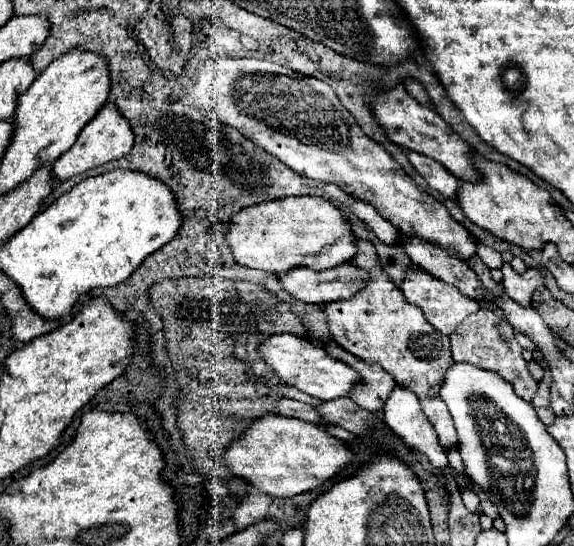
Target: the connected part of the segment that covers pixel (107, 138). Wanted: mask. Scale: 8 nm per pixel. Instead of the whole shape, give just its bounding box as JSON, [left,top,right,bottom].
[53,103,133,181]

